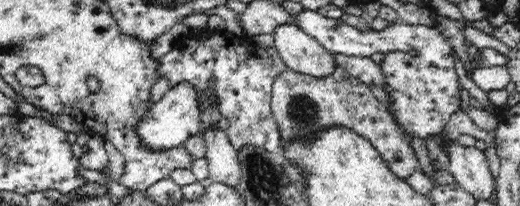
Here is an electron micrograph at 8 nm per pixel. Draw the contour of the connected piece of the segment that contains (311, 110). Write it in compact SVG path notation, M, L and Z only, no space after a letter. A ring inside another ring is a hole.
M336 63L333 73L327 77L313 77L291 68L282 71L273 81L270 106L280 129L281 143L313 135L315 131L331 125L345 125L371 141L397 177L406 180L420 169L409 136L388 110L388 106L377 99L369 85Z

